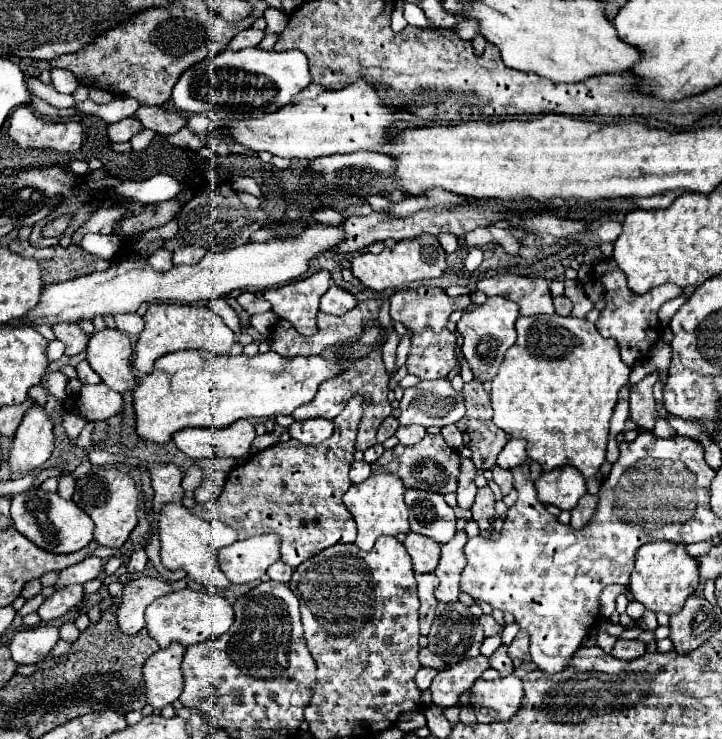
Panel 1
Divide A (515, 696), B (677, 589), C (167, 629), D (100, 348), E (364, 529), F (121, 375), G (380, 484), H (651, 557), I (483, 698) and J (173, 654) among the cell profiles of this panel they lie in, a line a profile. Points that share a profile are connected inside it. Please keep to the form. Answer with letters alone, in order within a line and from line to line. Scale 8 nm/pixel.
A I
B H
C
D F
E G
J

